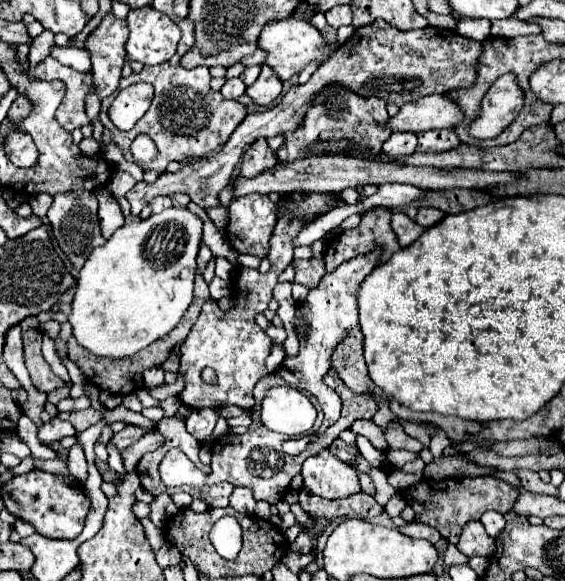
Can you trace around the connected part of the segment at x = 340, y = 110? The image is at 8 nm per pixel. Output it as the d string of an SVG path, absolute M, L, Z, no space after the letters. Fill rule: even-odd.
M331 84L325 86L323 90L317 92L315 98L311 98L311 106L305 112L305 122L301 122L301 126L295 132L287 132L285 142L281 144L281 148L277 150L277 156L281 160L299 160L305 156L305 150L309 144L317 142L317 140L341 140L341 138L349 138L355 142L355 148L359 150L369 150L373 154L381 152L381 144L385 142L385 138L389 138L389 132L383 132L379 124L389 120L389 114L385 110L385 100L383 98L363 98L339 84Z

